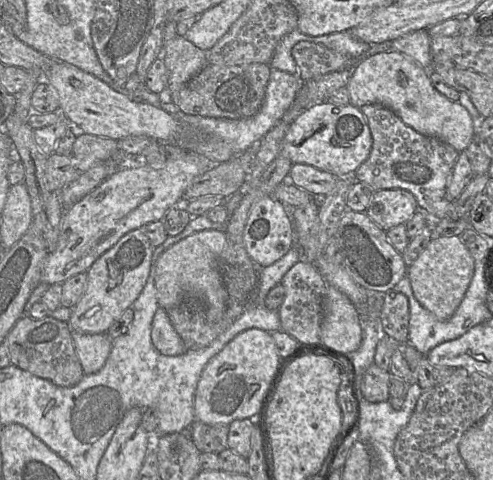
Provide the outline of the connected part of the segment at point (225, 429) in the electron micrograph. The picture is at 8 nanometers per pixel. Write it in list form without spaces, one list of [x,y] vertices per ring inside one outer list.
[[[195,419],[190,428],[191,438],[200,452],[219,454],[228,447],[229,425],[206,424]]]

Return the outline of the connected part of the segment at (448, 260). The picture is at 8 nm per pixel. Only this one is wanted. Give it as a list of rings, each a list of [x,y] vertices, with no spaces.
[[[459,236],[433,237],[407,269],[415,299],[439,321],[446,321],[454,314],[473,273],[474,259]]]

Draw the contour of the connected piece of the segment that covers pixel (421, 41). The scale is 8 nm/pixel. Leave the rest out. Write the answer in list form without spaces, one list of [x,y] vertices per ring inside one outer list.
[[[417,30],[391,41],[391,50],[398,51],[431,70],[431,36],[428,30]]]

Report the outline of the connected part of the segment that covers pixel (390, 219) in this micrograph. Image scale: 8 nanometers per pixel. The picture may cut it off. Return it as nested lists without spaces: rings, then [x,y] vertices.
[[[382,189],[375,191],[365,213],[381,229],[405,224],[418,210],[415,197],[404,189]]]

